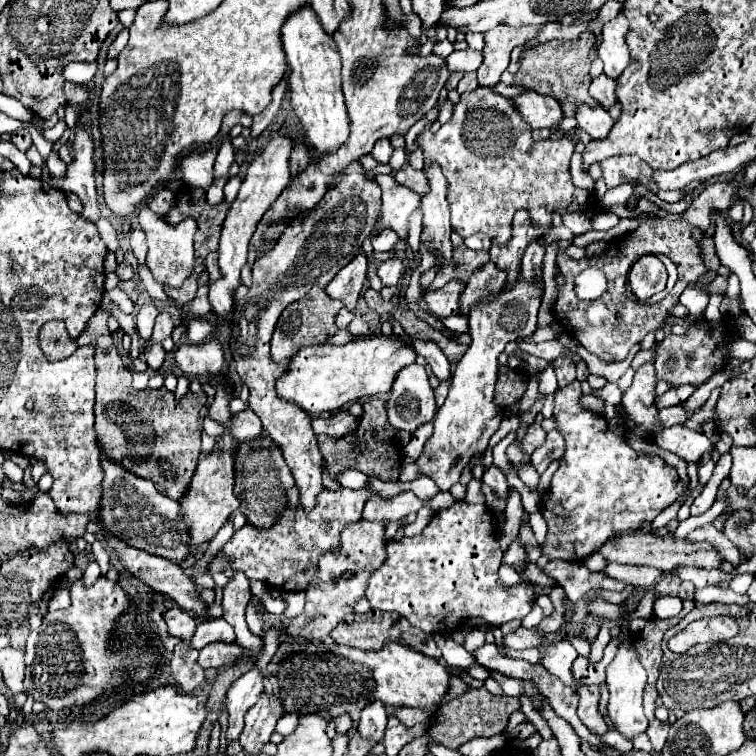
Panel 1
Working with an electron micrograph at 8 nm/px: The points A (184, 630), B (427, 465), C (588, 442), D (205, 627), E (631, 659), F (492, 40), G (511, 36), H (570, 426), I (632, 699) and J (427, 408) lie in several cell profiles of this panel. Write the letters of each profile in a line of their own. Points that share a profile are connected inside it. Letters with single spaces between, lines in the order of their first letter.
A
B
C H
D
E I
F G
J

